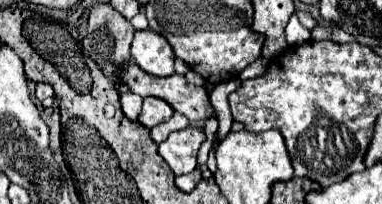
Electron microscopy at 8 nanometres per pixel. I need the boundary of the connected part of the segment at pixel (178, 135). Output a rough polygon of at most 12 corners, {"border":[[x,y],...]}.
{"border":[[190,125],[174,131],[158,153],[174,175],[196,169],[206,133]]}

